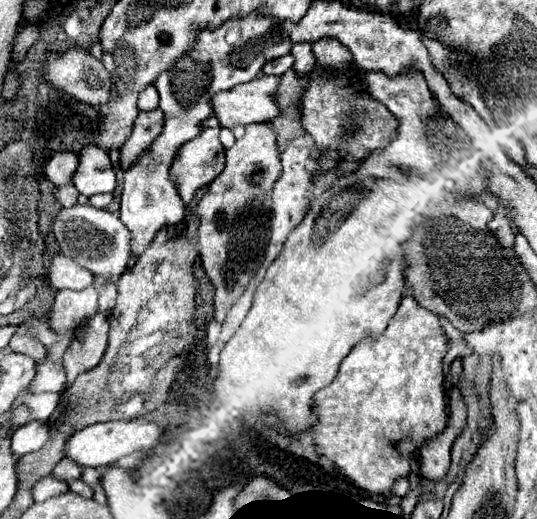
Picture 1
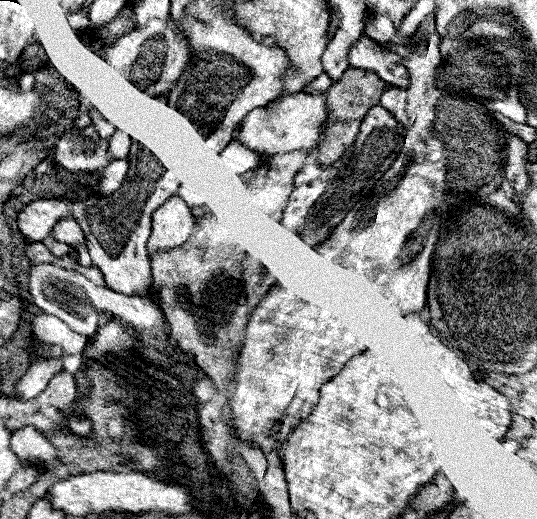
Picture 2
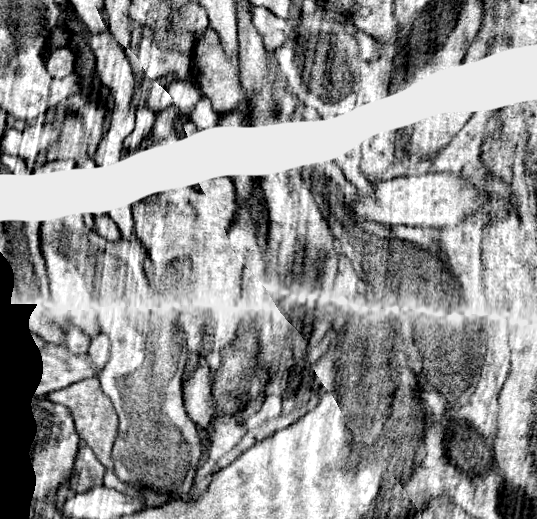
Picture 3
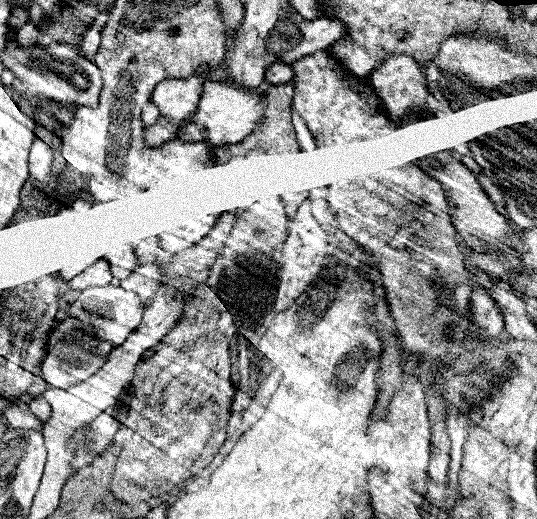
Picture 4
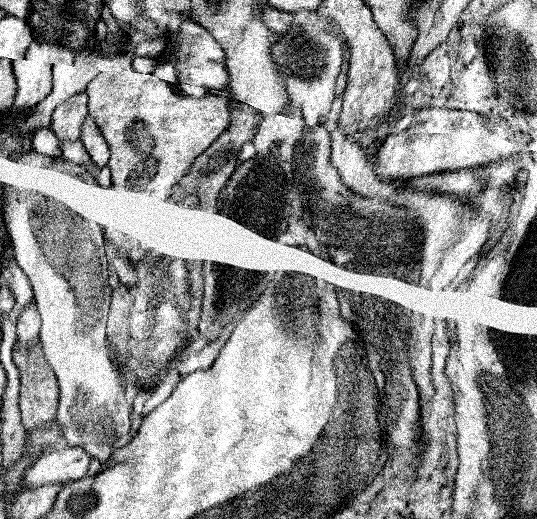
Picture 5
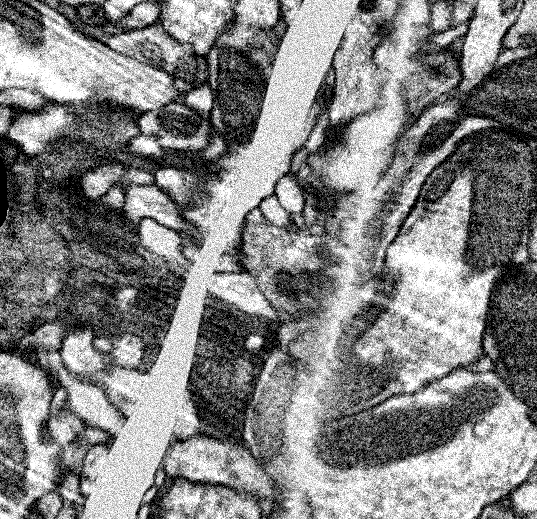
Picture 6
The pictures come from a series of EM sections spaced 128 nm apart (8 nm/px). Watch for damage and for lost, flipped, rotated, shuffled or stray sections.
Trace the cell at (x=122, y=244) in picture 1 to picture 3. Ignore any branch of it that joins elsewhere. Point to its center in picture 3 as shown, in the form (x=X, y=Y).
(x=106, y=228)

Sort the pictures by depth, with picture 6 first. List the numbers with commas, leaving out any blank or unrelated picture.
6, 2, 1, 4, 5, 3

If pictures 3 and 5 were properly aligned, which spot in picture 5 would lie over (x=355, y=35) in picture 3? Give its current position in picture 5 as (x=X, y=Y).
(x=348, y=11)

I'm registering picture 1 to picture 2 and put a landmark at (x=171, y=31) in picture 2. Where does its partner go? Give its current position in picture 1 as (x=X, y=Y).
(x=152, y=12)

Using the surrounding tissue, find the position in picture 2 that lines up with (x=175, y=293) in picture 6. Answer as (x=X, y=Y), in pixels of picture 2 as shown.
(x=117, y=336)

